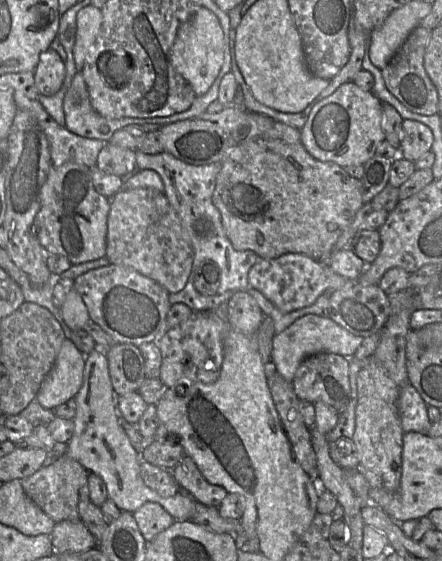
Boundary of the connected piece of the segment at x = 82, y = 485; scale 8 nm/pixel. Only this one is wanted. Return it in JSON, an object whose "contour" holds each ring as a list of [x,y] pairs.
{"contour":[[[66,454],[60,456],[49,466],[41,467],[29,477],[21,480],[25,494],[55,523],[63,520],[80,520],[78,505],[89,500],[89,472],[76,460]]]}

